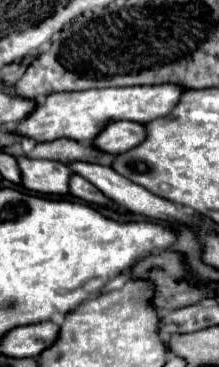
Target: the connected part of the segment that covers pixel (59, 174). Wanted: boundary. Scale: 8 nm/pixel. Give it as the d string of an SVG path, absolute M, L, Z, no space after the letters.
M22 156L18 160L18 166L22 170L24 188L38 194L54 194L54 196L70 194L68 182L74 172L66 164L50 160L30 160Z

